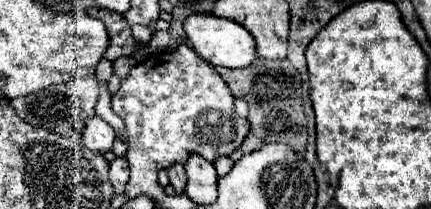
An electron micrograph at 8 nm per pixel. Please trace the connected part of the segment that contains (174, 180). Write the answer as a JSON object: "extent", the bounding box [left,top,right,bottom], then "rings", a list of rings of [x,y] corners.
{"extent":[168,163,186,193],"rings":[[[180,163],[170,165],[170,167],[168,167],[168,177],[170,177],[170,185],[174,185],[176,193],[182,193],[182,191],[184,191],[184,185],[186,185],[184,167],[182,167]]]}

